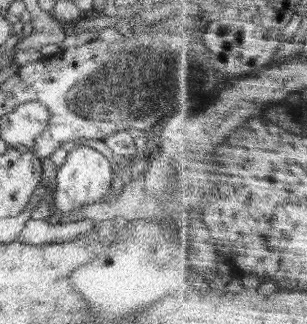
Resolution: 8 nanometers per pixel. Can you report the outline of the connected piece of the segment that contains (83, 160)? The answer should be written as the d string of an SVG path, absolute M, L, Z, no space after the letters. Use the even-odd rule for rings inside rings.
M84 145L72 150L68 149L68 157L64 165L56 171L57 184L53 200L55 211L70 213L74 209L80 209L82 205L100 201L104 195L112 193L110 188L114 174L110 161L100 151Z

